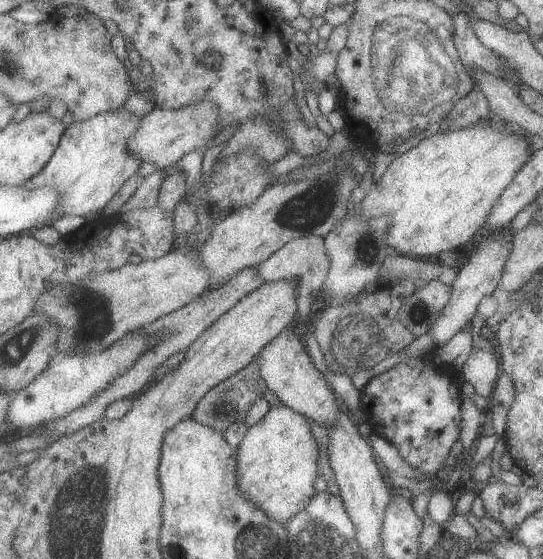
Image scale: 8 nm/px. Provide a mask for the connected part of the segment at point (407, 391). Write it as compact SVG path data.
M441 344L369 378L359 392L361 408L366 413L371 433L396 447L399 457L414 468L420 477L446 473L443 462L460 432L462 374L451 367L439 368L433 358L439 346Z

